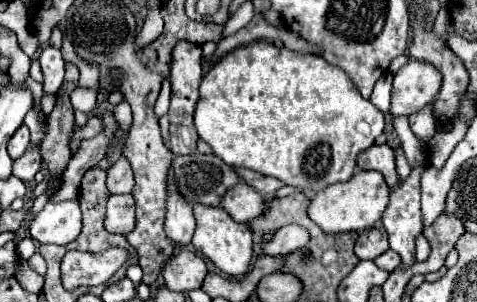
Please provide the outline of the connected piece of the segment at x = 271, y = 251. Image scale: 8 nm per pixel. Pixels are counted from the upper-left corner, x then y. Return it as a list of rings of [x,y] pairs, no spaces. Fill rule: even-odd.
[[[296,224],[286,225],[266,239],[264,253],[266,255],[286,255],[294,249],[304,247],[308,243],[308,239],[310,239],[310,235],[304,227]]]

